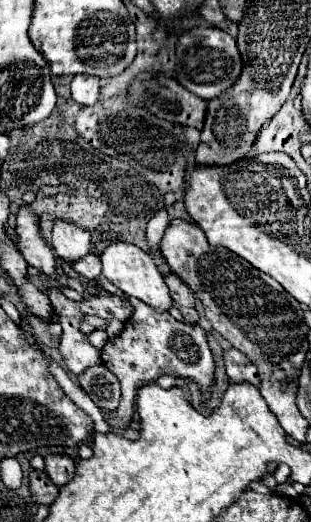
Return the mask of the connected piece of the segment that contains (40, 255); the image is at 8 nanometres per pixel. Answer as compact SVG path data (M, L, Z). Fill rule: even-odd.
M22 207L16 213L16 233L18 233L18 251L22 253L26 263L36 267L40 275L58 279L54 251L42 237L40 219L36 213L32 213L32 209Z

